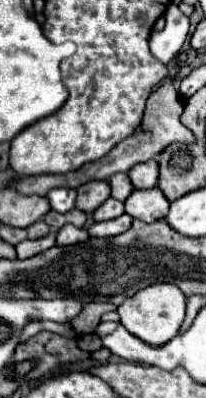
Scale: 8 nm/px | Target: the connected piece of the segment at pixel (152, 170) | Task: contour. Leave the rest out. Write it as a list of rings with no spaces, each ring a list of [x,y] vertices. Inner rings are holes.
[[[153,159],[153,161],[139,163],[133,169],[129,169],[127,175],[129,175],[135,189],[153,189],[157,185],[157,177],[159,177],[157,161]]]

